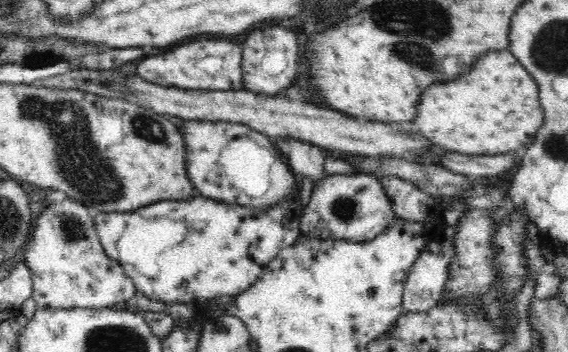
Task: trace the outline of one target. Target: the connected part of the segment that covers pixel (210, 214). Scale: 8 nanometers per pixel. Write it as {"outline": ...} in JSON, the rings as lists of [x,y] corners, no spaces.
{"outline":[[[296,184],[295,192],[291,192],[283,204],[271,204],[271,208],[247,208],[215,202],[198,194],[189,200],[163,200],[153,206],[139,208],[137,214],[143,218],[167,216],[171,220],[181,220],[186,226],[186,235],[171,252],[159,256],[159,278],[145,277],[131,264],[120,267],[131,277],[136,291],[153,301],[195,305],[221,296],[236,297],[263,276],[263,268],[279,254],[281,248],[295,244],[300,237],[299,222],[304,212],[300,190],[301,185]]]}

